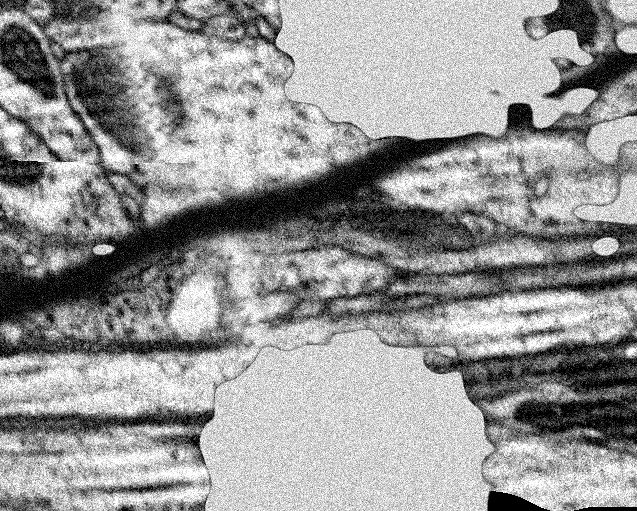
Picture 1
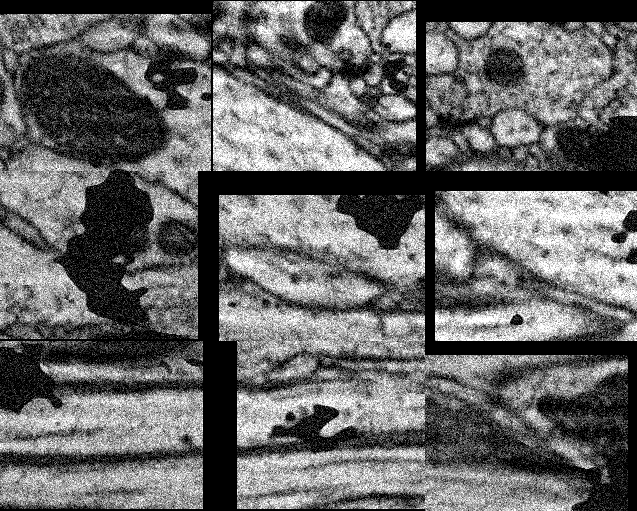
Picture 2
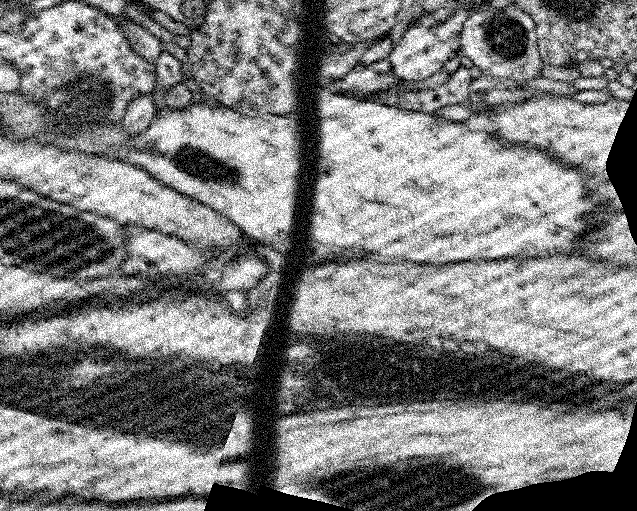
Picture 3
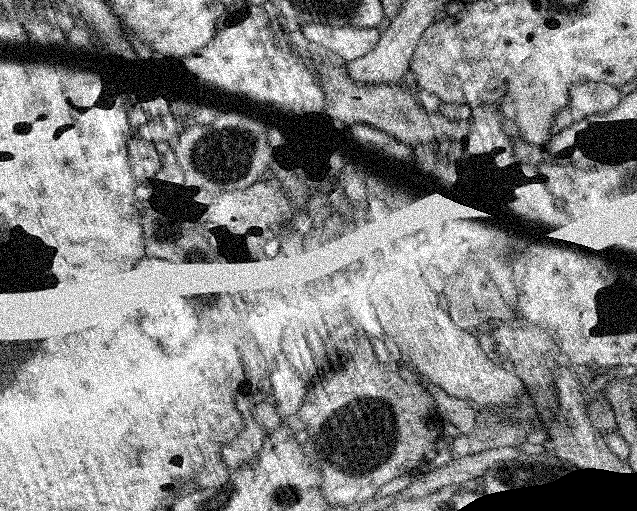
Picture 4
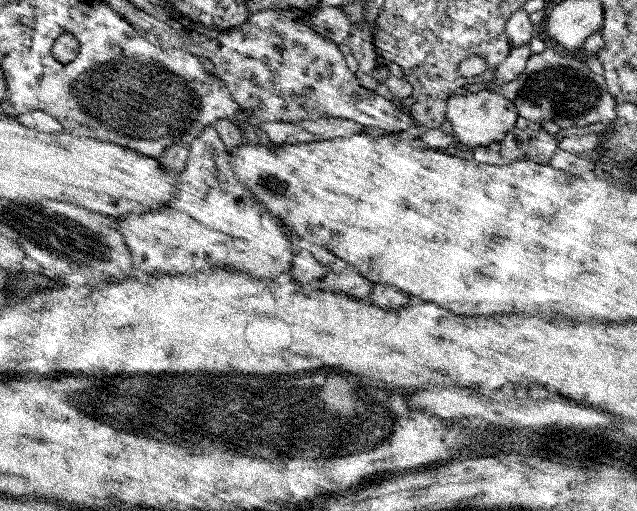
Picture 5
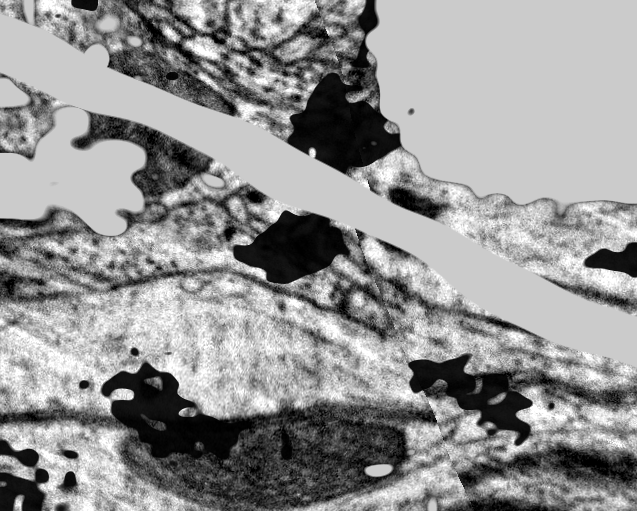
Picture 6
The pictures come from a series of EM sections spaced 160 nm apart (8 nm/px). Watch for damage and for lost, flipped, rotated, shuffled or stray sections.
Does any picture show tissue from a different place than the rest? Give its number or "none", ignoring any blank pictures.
4

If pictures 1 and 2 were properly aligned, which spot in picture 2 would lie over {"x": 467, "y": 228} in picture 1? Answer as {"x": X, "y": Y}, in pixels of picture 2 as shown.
{"x": 395, "y": 330}

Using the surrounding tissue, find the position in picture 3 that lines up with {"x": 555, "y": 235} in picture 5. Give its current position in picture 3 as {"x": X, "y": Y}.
{"x": 480, "y": 178}

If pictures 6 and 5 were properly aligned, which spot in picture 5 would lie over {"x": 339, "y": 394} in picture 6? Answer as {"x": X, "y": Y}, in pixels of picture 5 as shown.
{"x": 344, "y": 355}

